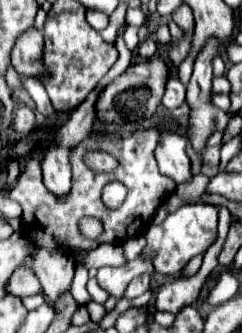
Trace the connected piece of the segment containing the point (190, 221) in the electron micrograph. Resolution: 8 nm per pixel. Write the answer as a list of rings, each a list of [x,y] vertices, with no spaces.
[[[211,203],[179,207],[175,213],[167,215],[167,219],[161,225],[153,225],[147,229],[145,233],[147,245],[141,251],[141,255],[153,257],[155,271],[163,275],[179,275],[179,271],[189,263],[189,259],[205,253],[217,241],[217,213],[219,207]]]

